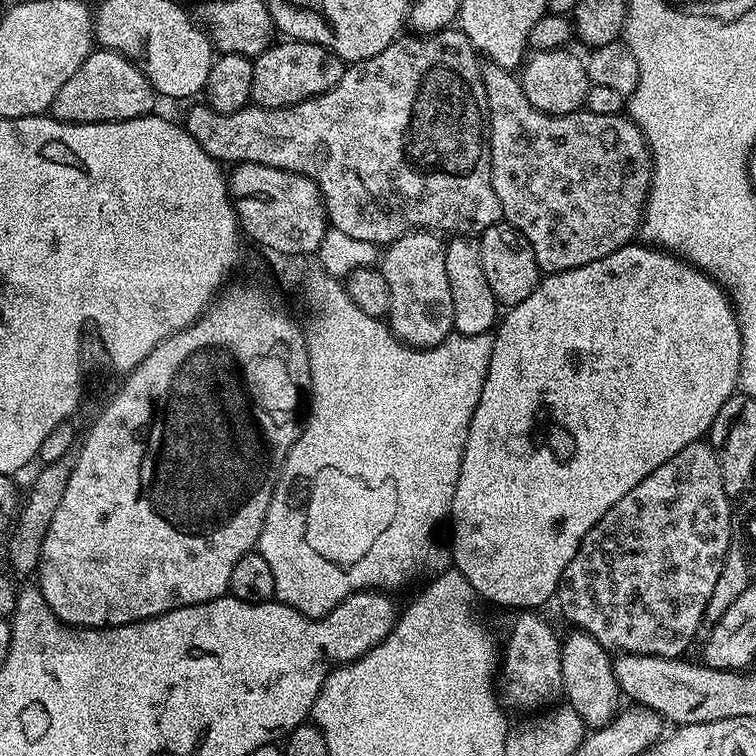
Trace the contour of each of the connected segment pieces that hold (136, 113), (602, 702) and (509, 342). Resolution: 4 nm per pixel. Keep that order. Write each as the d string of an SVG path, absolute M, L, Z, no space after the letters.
M93 50L89 56L66 78L62 90L54 98L50 112L57 120L68 124L109 124L115 120L133 120L147 116L158 101L158 93L142 74L133 60L107 50Z
M572 630L560 642L560 657L562 658L563 699L566 704L577 711L589 729L605 728L618 715L621 707L622 693L614 678L612 669L613 657L608 656L609 649L600 644L588 632Z
M633 242L622 246L618 250L614 250L614 254L606 254L606 258L602 258L598 262L590 262L586 266L578 266L574 270L545 275L538 287L530 294L530 298L526 298L526 302L518 302L511 305L505 312L508 313L505 316L503 313L502 319L494 332L490 366L486 370L486 382L482 382L482 398L478 398L478 406L474 410L474 418L470 418L470 430L468 431L466 446L462 454L462 466L458 470L458 482L454 490L452 511L450 513L452 548L454 551L468 556L468 561L462 565L462 571L467 576L473 593L477 597L485 596L490 603L497 604L500 608L540 610L540 607L547 600L551 601L555 597L556 587L558 587L562 578L562 570L566 570L566 566L570 566L570 558L574 558L578 546L586 538L588 531L615 504L622 502L622 498L626 498L626 494L630 494L630 490L634 490L634 486L638 486L638 482L642 482L642 478L646 478L646 474L654 474L654 470L658 470L658 466L662 466L662 462L670 462L670 458L674 458L674 454L678 454L678 450L703 441L707 437L708 431L712 429L714 418L718 418L718 410L722 410L724 403L737 391L736 379L740 373L740 363L742 362L742 338L740 337L740 324L736 320L736 309L727 291L721 285L717 284L707 272L696 268L688 263L687 260L682 260L673 253L663 251L655 246L649 246L643 242Z

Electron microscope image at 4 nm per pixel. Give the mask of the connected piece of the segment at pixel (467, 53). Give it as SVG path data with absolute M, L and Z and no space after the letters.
M449 26L438 32L427 34L401 34L397 36L394 43L386 46L386 50L382 50L382 54L349 63L344 69L338 86L334 86L314 98L285 108L249 106L233 112L219 112L206 102L196 102L200 104L194 105L185 114L184 120L182 119L182 127L190 134L190 138L194 138L194 142L198 142L198 146L202 146L202 150L206 150L206 154L210 154L225 165L261 164L308 176L315 182L322 194L324 211L328 213L329 225L342 230L345 234L350 234L353 238L361 239L363 242L387 246L405 236L407 232L417 230L435 230L440 234L445 234L444 232L448 232L447 234L479 234L490 226L501 223L502 220L498 194L494 194L492 185L490 142L488 141L488 103L486 102L484 83L480 77L481 67L478 53L472 47L470 38L466 38L466 34L461 32L459 27Z

